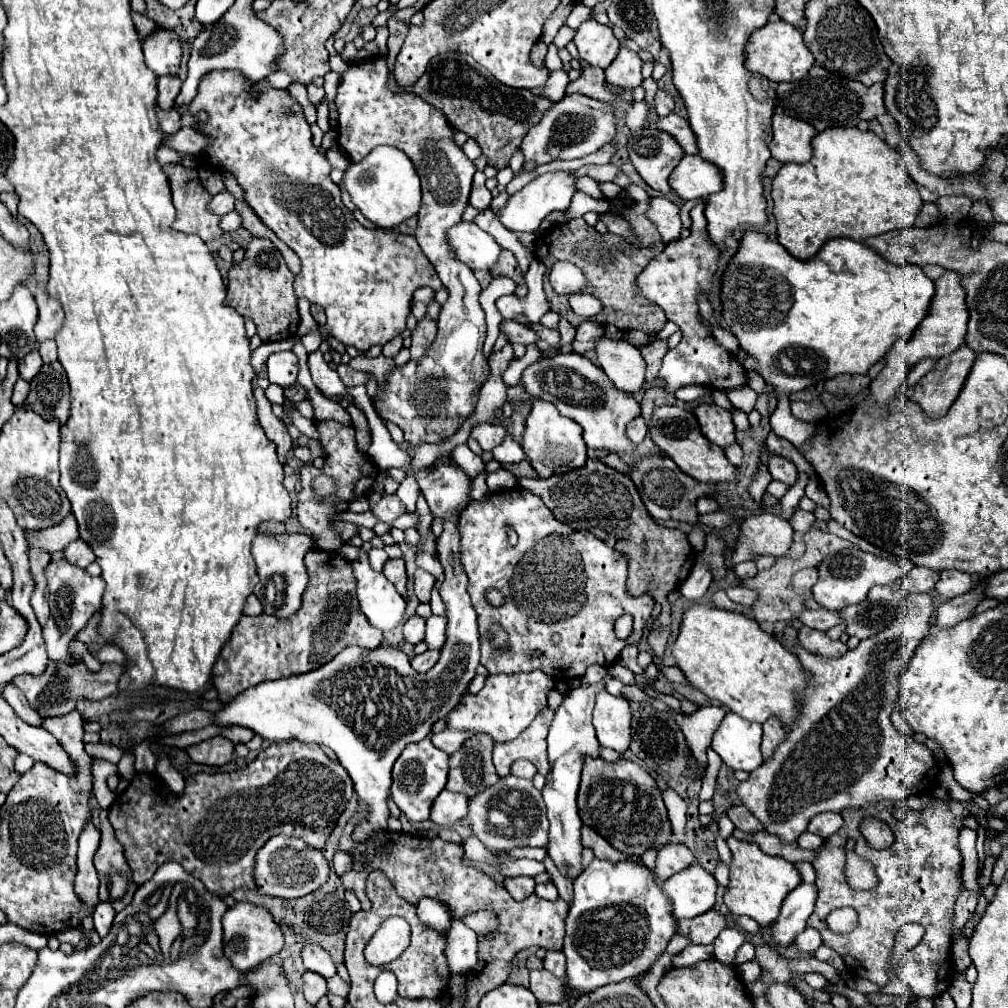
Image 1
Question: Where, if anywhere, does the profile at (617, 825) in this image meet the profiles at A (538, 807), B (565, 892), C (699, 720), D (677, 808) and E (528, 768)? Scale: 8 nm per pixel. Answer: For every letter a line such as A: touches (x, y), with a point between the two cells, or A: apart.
A: apart
B: apart
C: apart
D: touches (667, 815)
E: apart

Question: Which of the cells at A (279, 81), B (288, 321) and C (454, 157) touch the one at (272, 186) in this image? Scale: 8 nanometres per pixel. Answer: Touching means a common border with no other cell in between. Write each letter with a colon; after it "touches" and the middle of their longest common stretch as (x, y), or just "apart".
A: touches (274, 86)
B: touches (293, 287)
C: touches (428, 260)

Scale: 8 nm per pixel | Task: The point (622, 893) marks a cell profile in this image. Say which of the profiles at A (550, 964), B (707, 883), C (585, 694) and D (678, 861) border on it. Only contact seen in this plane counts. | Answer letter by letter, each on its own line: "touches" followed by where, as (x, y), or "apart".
A: touches (565, 964)
B: touches (671, 901)
C: touches (579, 874)
D: touches (656, 877)

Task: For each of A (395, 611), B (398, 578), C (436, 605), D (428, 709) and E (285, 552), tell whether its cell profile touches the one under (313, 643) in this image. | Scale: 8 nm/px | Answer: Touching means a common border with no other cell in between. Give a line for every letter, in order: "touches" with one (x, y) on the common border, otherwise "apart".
A: touches (358, 601)
B: apart
C: apart
D: touches (305, 672)
E: touches (302, 593)

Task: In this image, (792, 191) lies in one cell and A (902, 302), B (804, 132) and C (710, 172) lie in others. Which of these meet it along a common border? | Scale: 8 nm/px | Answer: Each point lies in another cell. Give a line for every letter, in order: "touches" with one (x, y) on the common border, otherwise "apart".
A: touches (820, 247)
B: touches (810, 157)
C: apart

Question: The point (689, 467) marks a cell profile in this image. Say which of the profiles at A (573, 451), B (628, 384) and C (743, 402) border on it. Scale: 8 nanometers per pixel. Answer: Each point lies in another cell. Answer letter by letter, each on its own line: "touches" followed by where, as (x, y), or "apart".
A: apart
B: apart
C: apart

